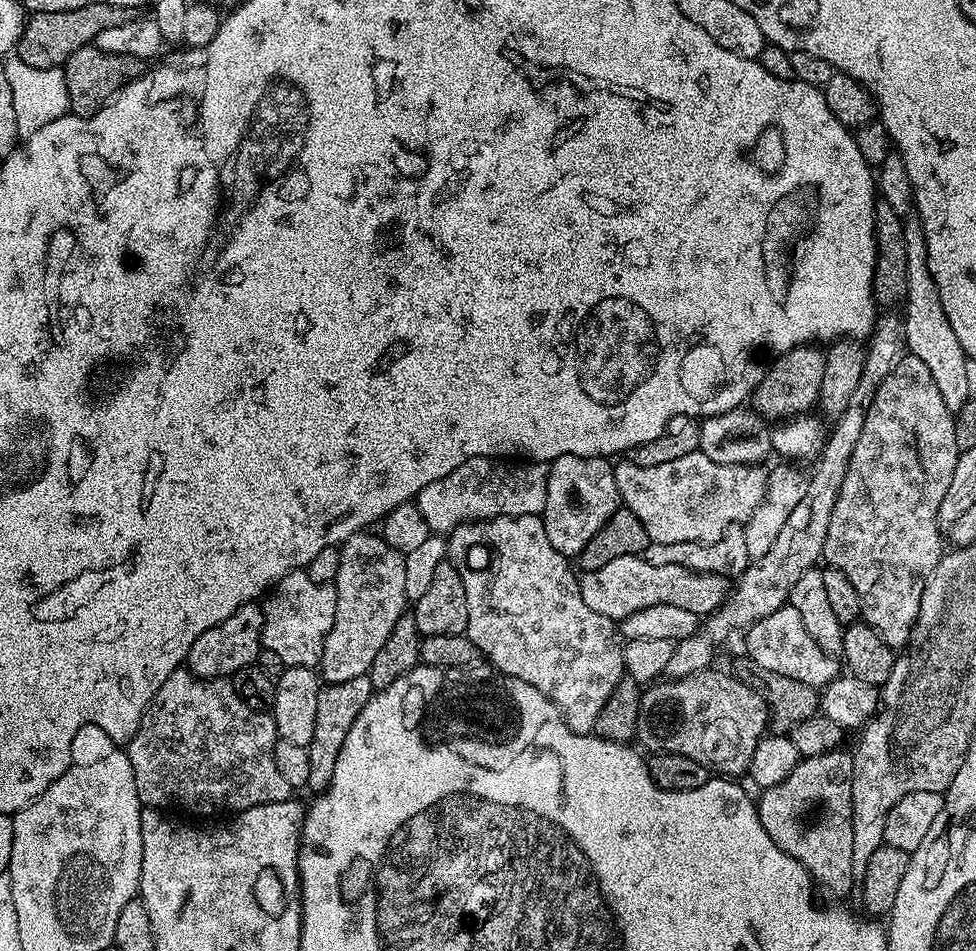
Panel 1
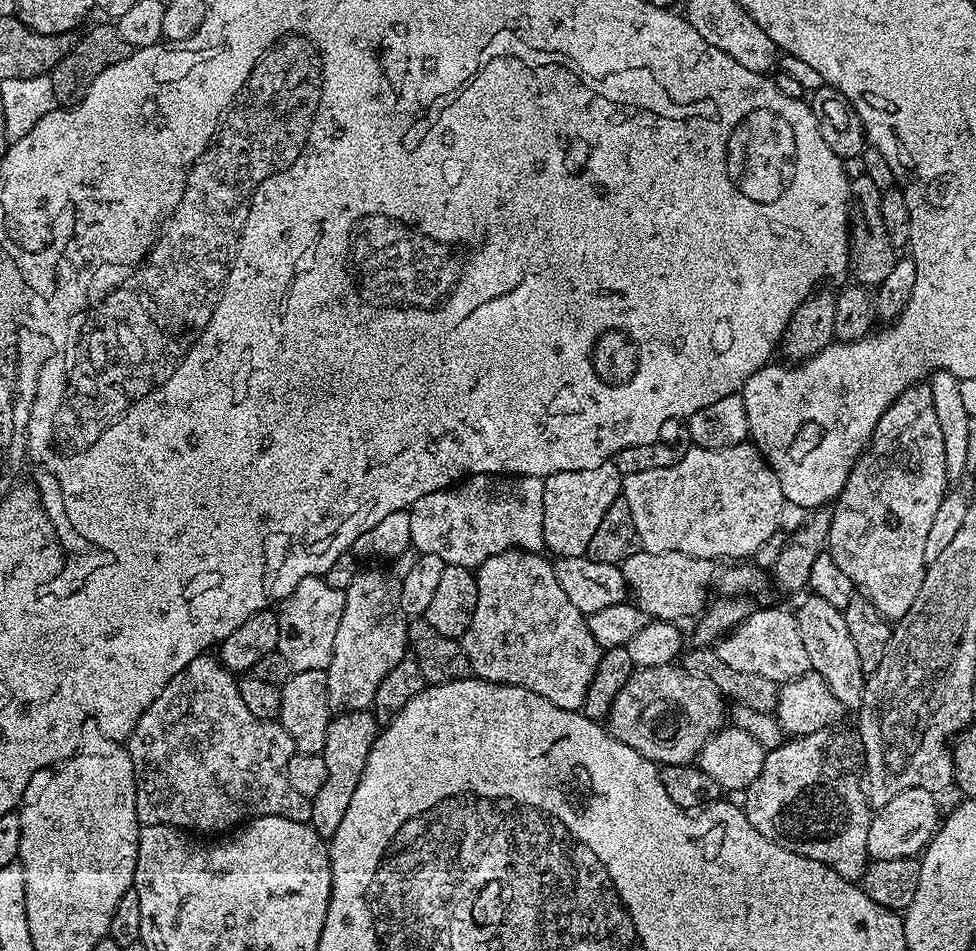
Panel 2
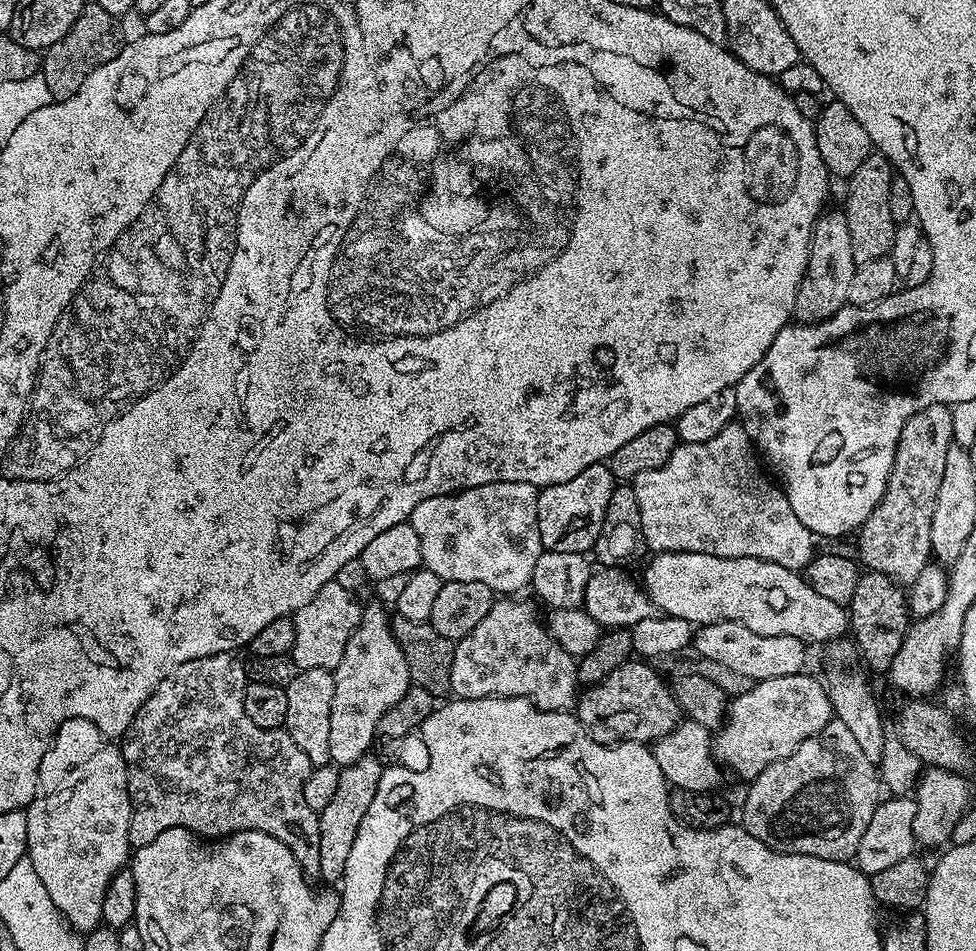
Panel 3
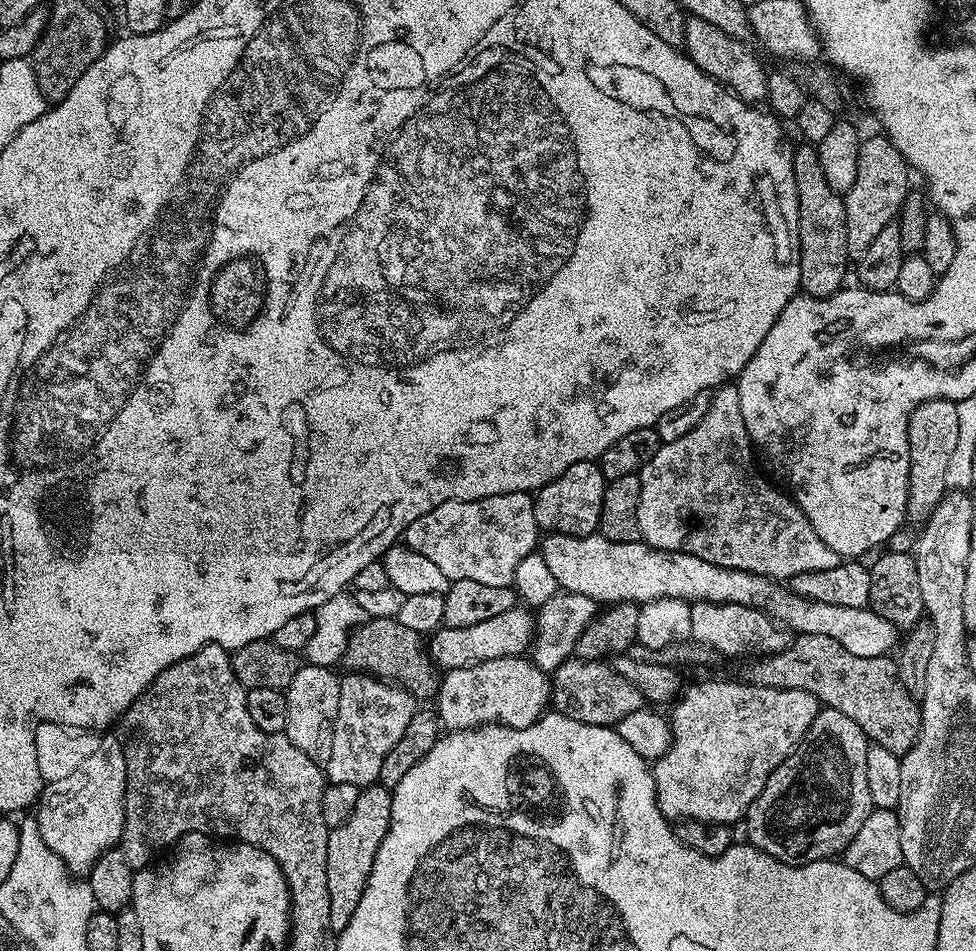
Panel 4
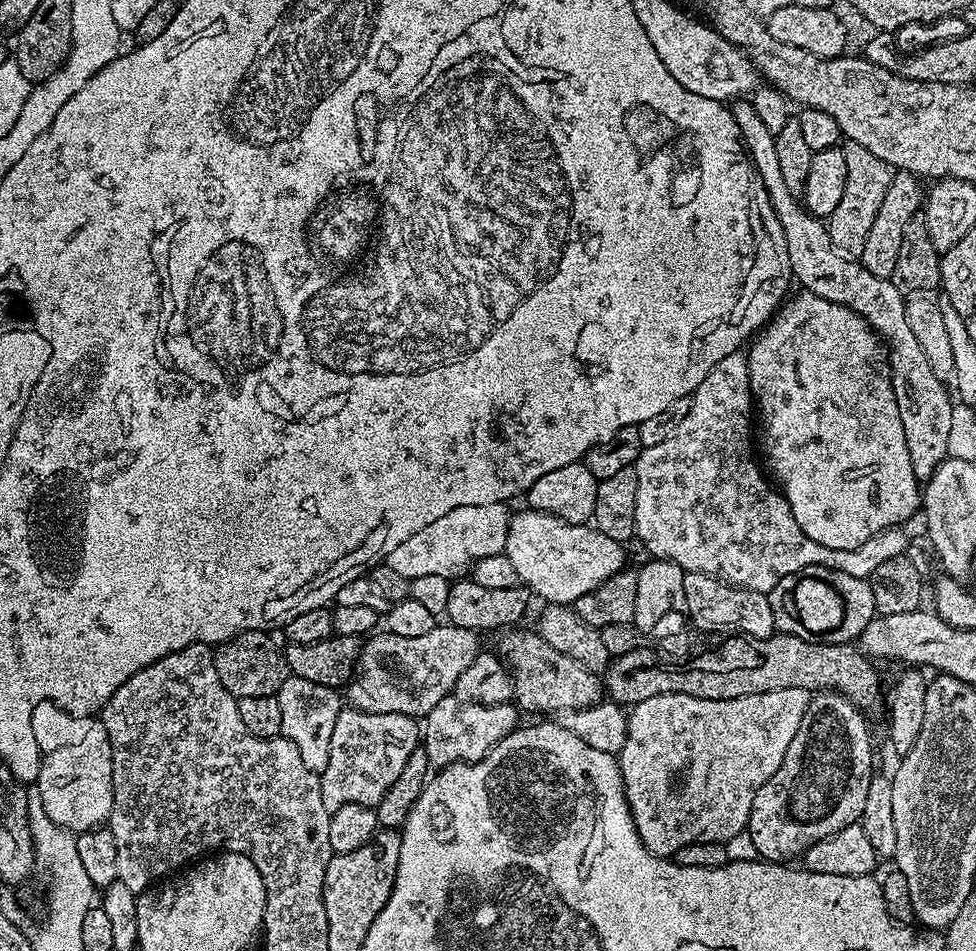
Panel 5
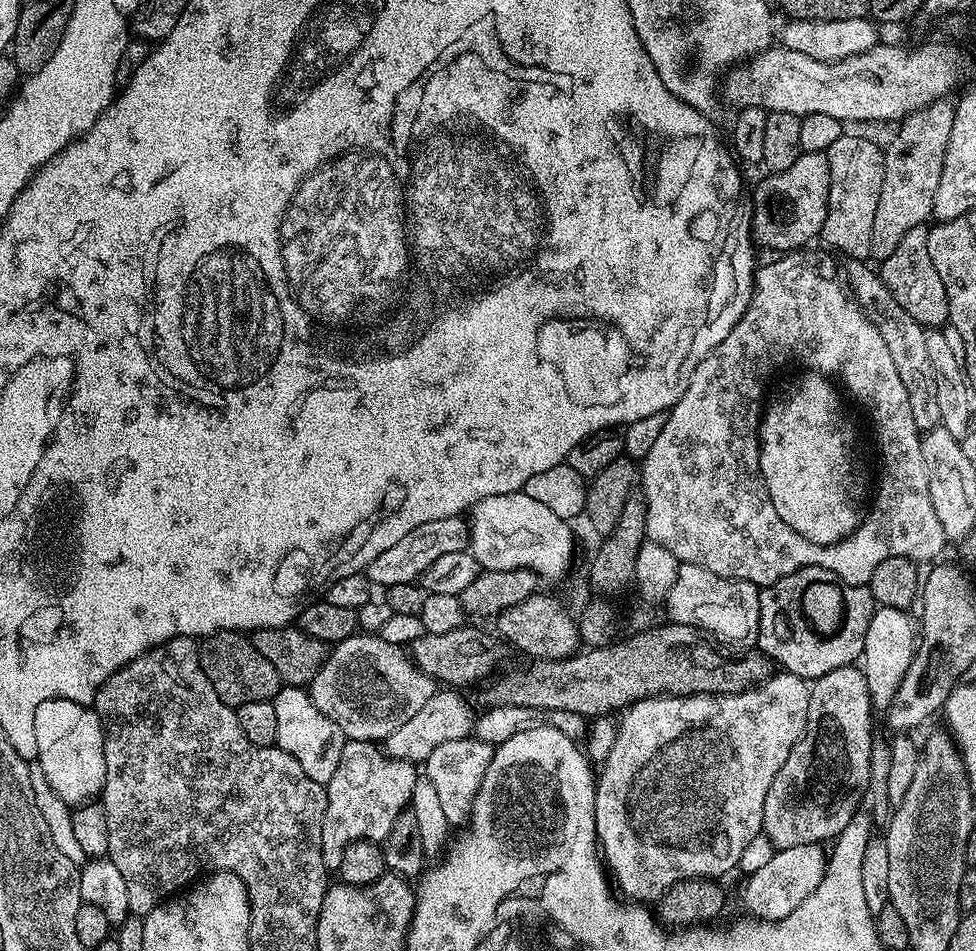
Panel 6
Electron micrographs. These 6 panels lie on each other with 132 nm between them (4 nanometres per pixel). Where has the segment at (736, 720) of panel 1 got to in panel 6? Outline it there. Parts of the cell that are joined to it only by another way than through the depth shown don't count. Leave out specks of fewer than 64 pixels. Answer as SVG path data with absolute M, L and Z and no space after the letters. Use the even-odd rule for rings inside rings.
M471 626L459 628L450 634L426 632L424 636L410 645L410 655L416 667L422 669L427 676L431 676L441 685L470 684L479 676L491 677L501 667L500 655L503 654L505 645L499 635L492 632L491 634L483 632L480 628L471 628Z

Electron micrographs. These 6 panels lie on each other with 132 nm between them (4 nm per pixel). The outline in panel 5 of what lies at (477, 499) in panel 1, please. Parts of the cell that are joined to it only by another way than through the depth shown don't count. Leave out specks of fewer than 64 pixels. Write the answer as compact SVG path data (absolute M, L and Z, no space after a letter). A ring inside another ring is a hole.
M507 503L490 506L458 506L450 514L442 514L438 522L422 526L418 534L410 534L406 542L390 550L387 563L390 570L402 574L402 578L412 581L426 574L438 574L449 578L460 578L472 568L477 560L499 556L506 546L508 527L513 513L508 512Z

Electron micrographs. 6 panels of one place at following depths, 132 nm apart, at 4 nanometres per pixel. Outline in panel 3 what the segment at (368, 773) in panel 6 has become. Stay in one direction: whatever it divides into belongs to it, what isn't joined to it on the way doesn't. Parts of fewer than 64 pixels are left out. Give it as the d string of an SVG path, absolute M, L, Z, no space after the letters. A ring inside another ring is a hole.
M379 602L365 603L360 613L360 624L350 634L350 642L346 642L346 654L342 654L342 662L334 669L336 685L334 686L334 702L330 706L330 761L336 766L356 764L363 756L373 751L376 738L376 727L384 714L408 693L413 687L410 670L406 666L406 658L398 646L392 633L390 612Z

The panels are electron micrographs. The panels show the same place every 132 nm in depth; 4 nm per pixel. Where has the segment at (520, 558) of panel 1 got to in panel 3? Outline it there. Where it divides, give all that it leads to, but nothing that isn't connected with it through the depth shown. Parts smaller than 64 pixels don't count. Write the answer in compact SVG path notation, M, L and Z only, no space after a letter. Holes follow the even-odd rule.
M500 598L490 614L466 638L455 641L454 662L450 670L451 695L461 700L477 700L487 696L520 696L542 712L567 712L575 709L578 699L577 657L570 656L536 621L536 608L528 600Z

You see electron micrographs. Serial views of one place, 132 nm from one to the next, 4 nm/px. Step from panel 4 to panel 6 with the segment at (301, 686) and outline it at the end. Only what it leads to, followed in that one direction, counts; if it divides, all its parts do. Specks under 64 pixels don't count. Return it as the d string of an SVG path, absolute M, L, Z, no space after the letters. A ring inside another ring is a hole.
M284 686L271 699L274 715L278 722L278 738L275 747L286 750L290 758L298 758L298 766L306 770L309 778L314 782L328 785L330 778L334 778L334 770L338 770L338 758L342 758L342 750L346 737L342 730L318 706L314 706L311 695L300 686Z

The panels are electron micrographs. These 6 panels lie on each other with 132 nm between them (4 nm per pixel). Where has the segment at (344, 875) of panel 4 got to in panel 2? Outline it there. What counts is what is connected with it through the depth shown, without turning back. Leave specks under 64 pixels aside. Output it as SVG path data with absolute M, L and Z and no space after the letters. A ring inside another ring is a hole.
M371 711L342 712L333 715L326 730L326 746L322 753L326 762L326 782L322 785L322 790L318 790L318 794L311 797L310 823L320 836L331 838L334 830L338 830L342 818L346 816L350 798L354 798L354 790L358 788L362 770L366 766L366 758L374 746L377 735L378 725Z

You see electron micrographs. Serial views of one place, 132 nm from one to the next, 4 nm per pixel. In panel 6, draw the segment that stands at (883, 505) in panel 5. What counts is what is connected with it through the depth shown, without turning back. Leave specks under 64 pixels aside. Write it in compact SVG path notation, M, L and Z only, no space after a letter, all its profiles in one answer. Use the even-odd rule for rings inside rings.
M809 371L807 375L798 377L772 405L763 409L760 469L778 518L810 542L833 544L849 536L862 519L848 493L848 475L852 472L848 443L852 432L847 418L840 413L841 393L837 385L818 372Z

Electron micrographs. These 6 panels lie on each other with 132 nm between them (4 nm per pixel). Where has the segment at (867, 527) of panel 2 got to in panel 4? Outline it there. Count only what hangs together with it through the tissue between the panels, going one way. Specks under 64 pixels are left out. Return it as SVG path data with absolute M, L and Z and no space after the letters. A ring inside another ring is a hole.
M927 400L910 414L906 433L906 451L910 454L908 475L909 521L923 522L928 519L946 494L946 466L957 446L958 415L955 400Z

